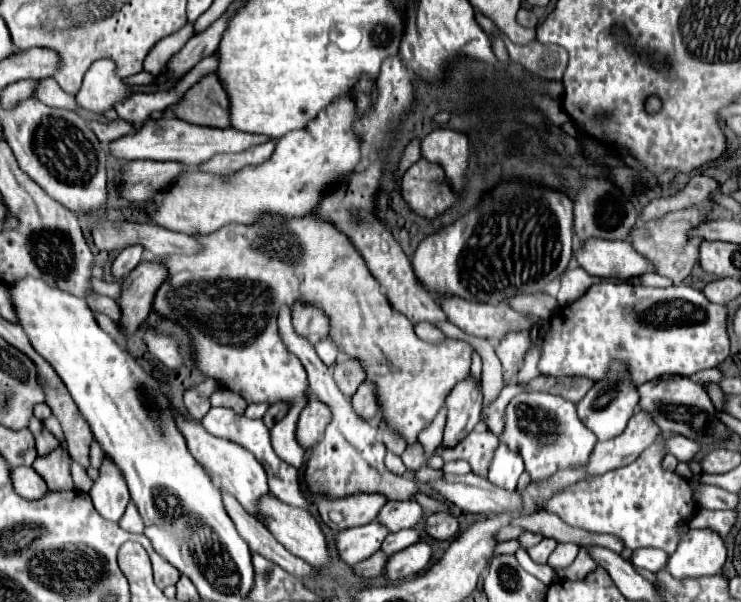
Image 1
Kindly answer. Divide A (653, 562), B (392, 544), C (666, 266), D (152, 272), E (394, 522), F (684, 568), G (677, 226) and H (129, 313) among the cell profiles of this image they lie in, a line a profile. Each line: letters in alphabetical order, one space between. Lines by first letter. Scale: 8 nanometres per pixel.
A
B
C G
D H
E
F

